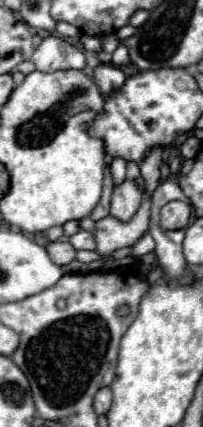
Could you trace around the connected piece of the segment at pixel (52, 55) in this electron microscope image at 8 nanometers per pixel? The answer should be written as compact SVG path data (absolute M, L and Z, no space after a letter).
M44 35L32 55L32 63L38 71L60 71L60 69L84 69L84 53L56 35Z

